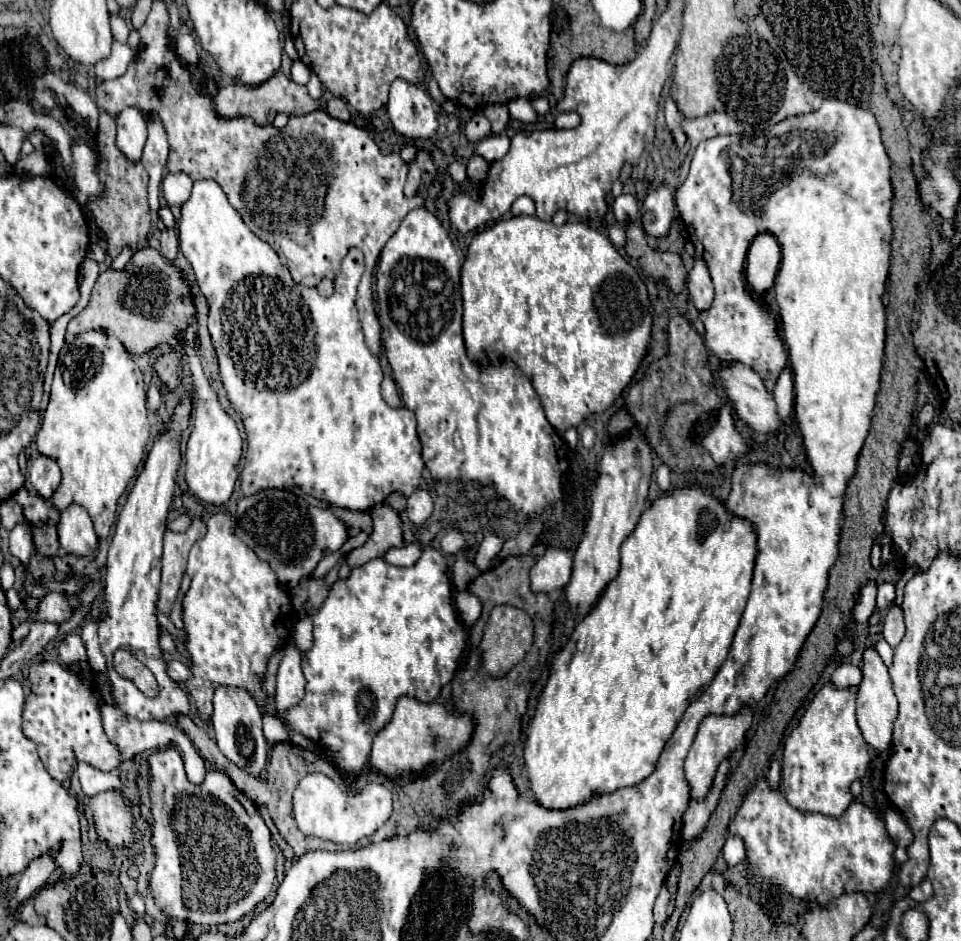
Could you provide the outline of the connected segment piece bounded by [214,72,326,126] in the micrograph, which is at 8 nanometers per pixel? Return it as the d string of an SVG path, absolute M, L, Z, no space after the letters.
M276 72L272 78L268 78L266 82L258 84L258 86L244 86L244 84L232 84L232 86L224 86L216 98L216 112L222 116L222 118L234 118L234 116L244 116L244 114L250 114L256 124L260 126L268 126L272 124L274 116L278 112L284 112L284 114L308 114L312 110L318 110L318 108L326 108L326 102L320 98L320 100L314 100L310 102L310 94L306 90L306 86L300 86L296 82L292 82L290 78L286 78L282 72Z

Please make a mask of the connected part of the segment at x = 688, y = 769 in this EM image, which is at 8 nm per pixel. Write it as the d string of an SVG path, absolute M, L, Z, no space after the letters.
M744 708L734 716L706 716L698 728L696 740L686 756L686 764L684 764L684 772L686 772L686 782L690 784L690 796L692 800L704 800L708 790L712 788L712 780L714 774L718 770L718 764L722 760L726 760L736 748L740 748L744 744L744 736L746 730L752 724L752 710Z

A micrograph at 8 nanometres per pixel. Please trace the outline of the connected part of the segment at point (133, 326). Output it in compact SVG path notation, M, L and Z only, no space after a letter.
M142 248L132 254L132 270L128 264L120 272L106 270L98 276L88 306L68 322L68 334L76 336L88 330L100 330L116 336L132 354L150 352L164 342L170 344L172 350L156 360L154 370L168 390L176 390L180 386L182 360L186 356L184 338L176 336L186 332L186 328L194 322L194 314L194 292L186 284L184 272L168 262L158 250Z

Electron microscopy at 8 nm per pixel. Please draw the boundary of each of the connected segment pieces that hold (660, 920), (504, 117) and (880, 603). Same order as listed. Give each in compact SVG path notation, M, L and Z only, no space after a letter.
M662 886L660 894L656 898L656 904L654 904L654 920L656 920L656 924L664 924L668 920L668 902L670 902L668 888Z
M488 104L482 114L492 122L492 134L500 134L508 124L508 106L506 104Z
M886 582L886 584L880 584L878 586L878 600L876 600L876 606L878 608L888 608L894 604L894 598L896 598L896 586Z

